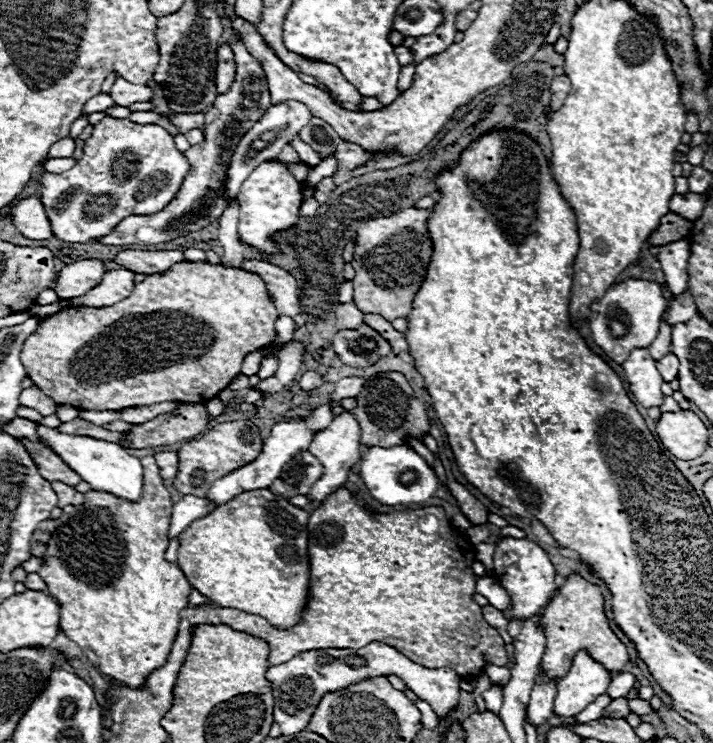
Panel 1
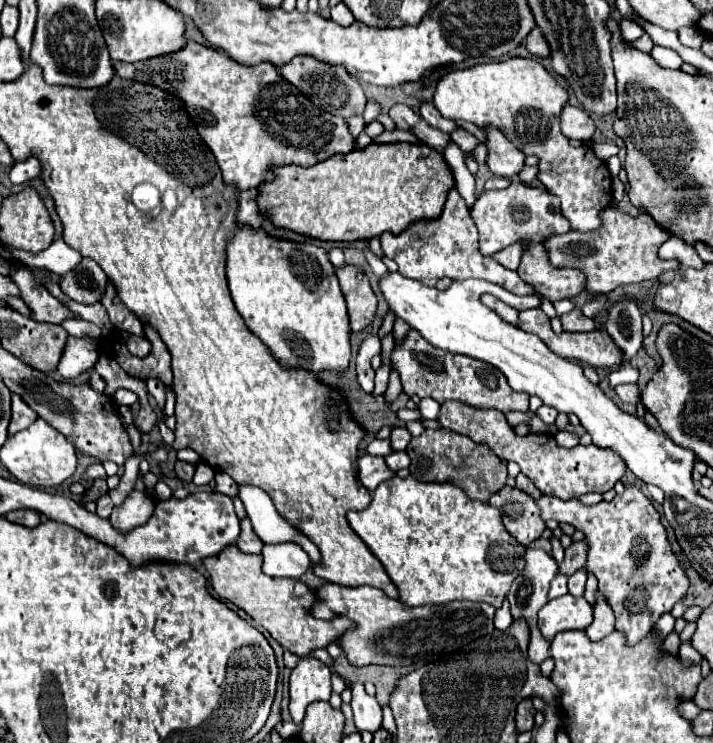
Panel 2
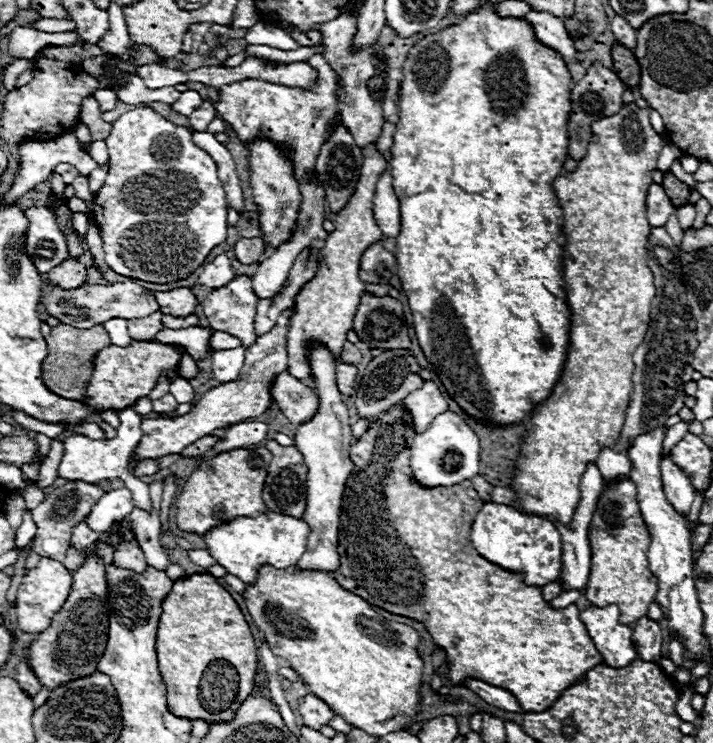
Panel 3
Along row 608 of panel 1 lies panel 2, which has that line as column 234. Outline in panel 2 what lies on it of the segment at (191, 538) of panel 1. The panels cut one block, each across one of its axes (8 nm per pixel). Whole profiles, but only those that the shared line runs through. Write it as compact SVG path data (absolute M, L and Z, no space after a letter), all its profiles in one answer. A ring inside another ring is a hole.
M238 226L236 230L236 236L230 240L228 244L228 266L226 266L226 274L228 274L228 286L230 286L230 292L232 292L232 300L240 312L240 316L244 318L246 326L268 346L270 354L284 366L284 368L304 368L304 370L310 370L314 374L322 372L322 370L330 370L330 372L338 372L338 374L344 374L348 364L350 364L350 324L348 324L348 312L346 312L346 302L344 302L344 296L342 296L342 290L338 286L338 278L334 274L334 266L332 262L328 260L328 254L318 248L318 246L312 246L312 244L296 244L296 242L286 242L286 240L274 240L270 236L266 236L262 230L252 230L250 226Z

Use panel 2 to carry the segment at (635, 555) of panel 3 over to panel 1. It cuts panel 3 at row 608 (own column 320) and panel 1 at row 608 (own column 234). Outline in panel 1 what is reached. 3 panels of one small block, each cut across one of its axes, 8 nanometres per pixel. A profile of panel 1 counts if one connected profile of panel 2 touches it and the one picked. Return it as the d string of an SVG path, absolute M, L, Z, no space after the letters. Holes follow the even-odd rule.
M570 574L566 578L564 586L560 586L558 594L546 606L542 624L546 628L546 650L542 658L542 668L548 676L556 680L570 670L570 664L580 648L586 648L596 662L612 672L620 672L618 668L622 668L628 660L628 648L610 630L608 618L604 614L604 594L600 586L590 584L580 574Z

